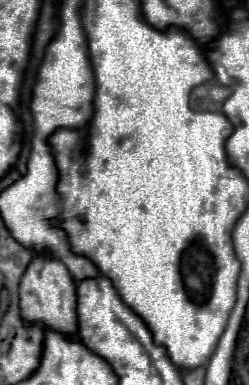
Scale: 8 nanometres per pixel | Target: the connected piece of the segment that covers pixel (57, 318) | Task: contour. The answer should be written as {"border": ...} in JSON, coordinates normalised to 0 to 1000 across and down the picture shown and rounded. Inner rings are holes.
{"border":[[[153,657],[112,683],[80,730],[88,829],[169,839],[177,849],[241,849],[241,860],[305,865],[305,735],[265,688],[201,657]]]}

